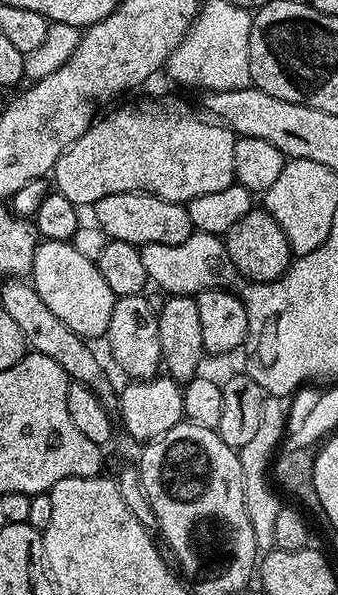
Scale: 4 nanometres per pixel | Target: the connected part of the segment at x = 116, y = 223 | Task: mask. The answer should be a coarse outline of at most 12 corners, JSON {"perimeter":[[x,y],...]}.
{"perimeter":[[150,193],[104,195],[92,206],[111,241],[184,243],[185,204]]}

